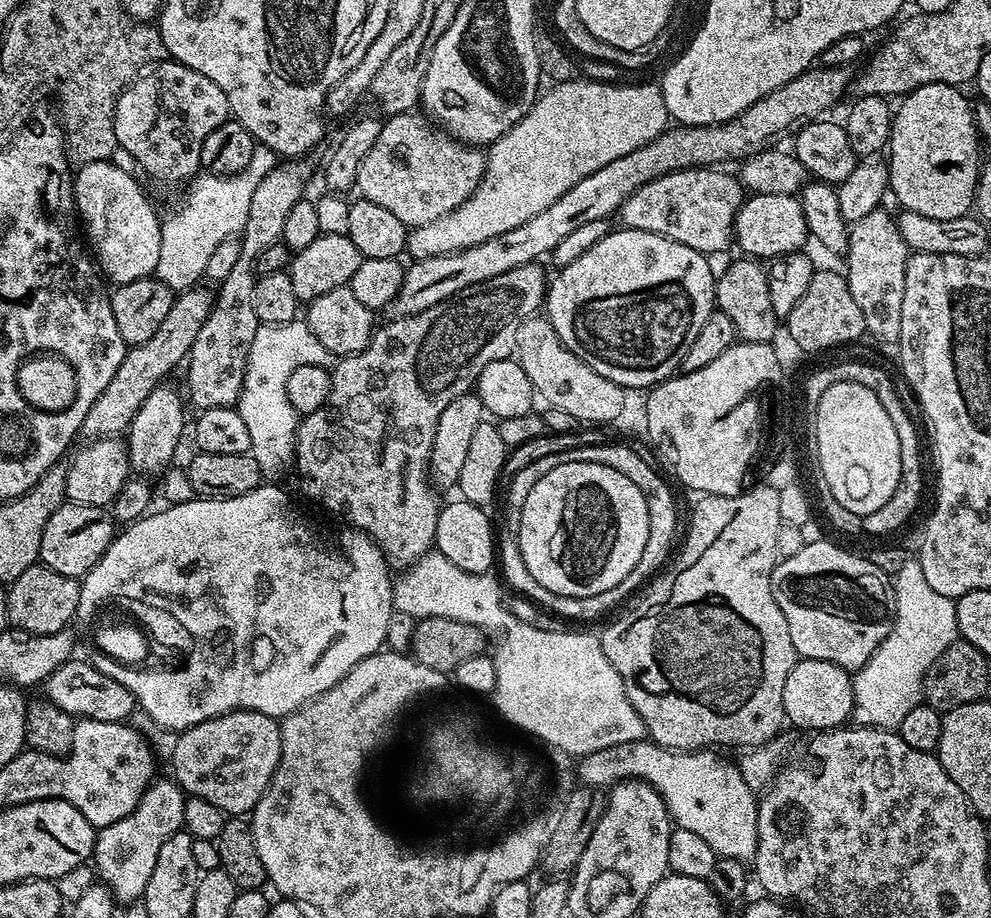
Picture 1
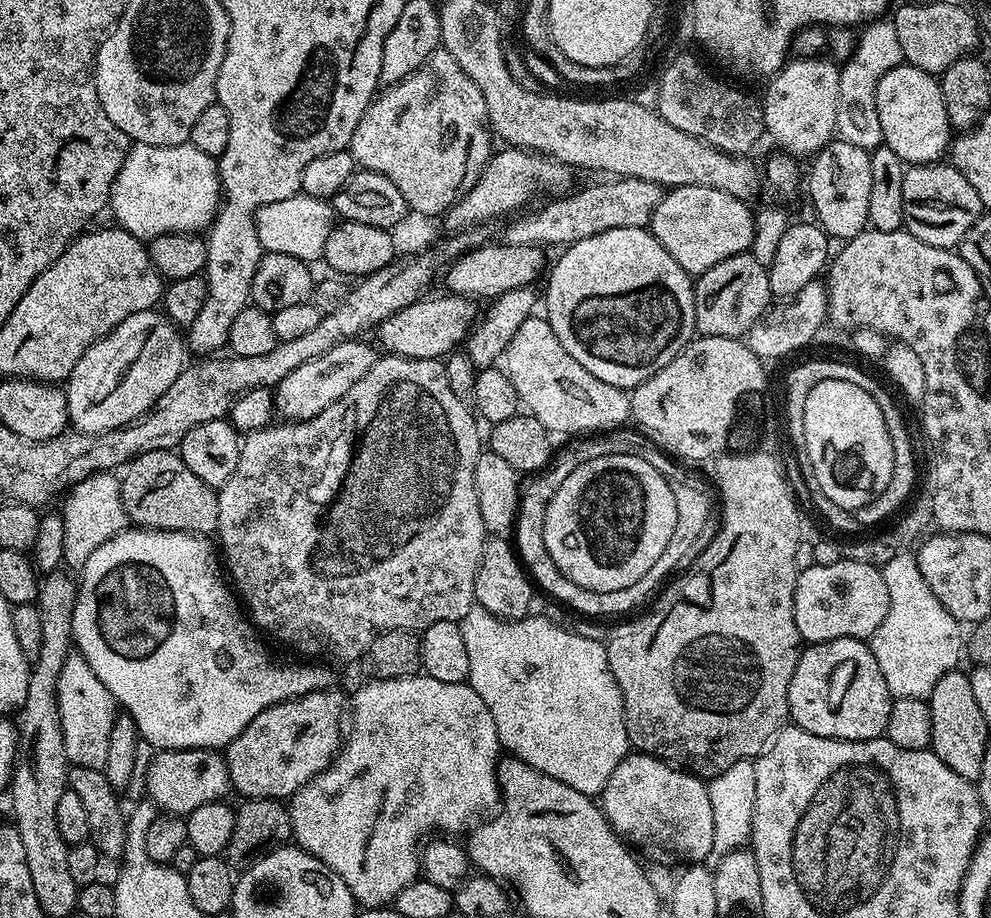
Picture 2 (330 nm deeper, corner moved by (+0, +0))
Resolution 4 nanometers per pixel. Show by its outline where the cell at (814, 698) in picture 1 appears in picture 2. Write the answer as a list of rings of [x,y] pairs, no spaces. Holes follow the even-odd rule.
[[[838,638],[827,640],[821,644],[808,644],[800,653],[800,661],[794,670],[794,678],[790,678],[788,687],[788,715],[791,723],[797,728],[806,730],[810,734],[818,734],[822,738],[834,738],[835,740],[879,740],[886,730],[886,718],[890,718],[890,706],[893,697],[886,686],[886,678],[882,678],[882,670],[878,670],[878,662],[874,662],[874,654],[871,647],[865,641],[854,638]]]

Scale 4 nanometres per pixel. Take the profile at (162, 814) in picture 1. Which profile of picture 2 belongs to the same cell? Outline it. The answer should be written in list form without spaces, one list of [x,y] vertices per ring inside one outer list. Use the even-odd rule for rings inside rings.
[[[174,748],[160,750],[147,764],[143,773],[144,787],[147,799],[156,805],[164,814],[175,814],[187,817],[198,806],[206,802],[224,800],[230,792],[228,768],[224,757],[219,751],[207,748]]]

